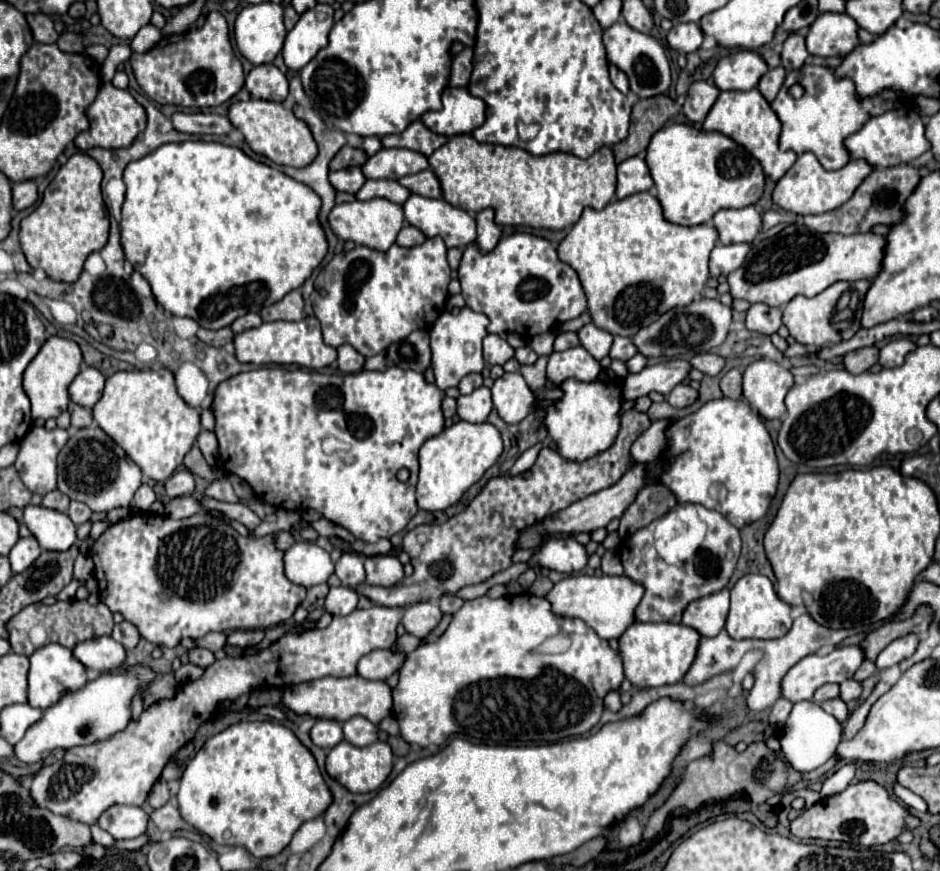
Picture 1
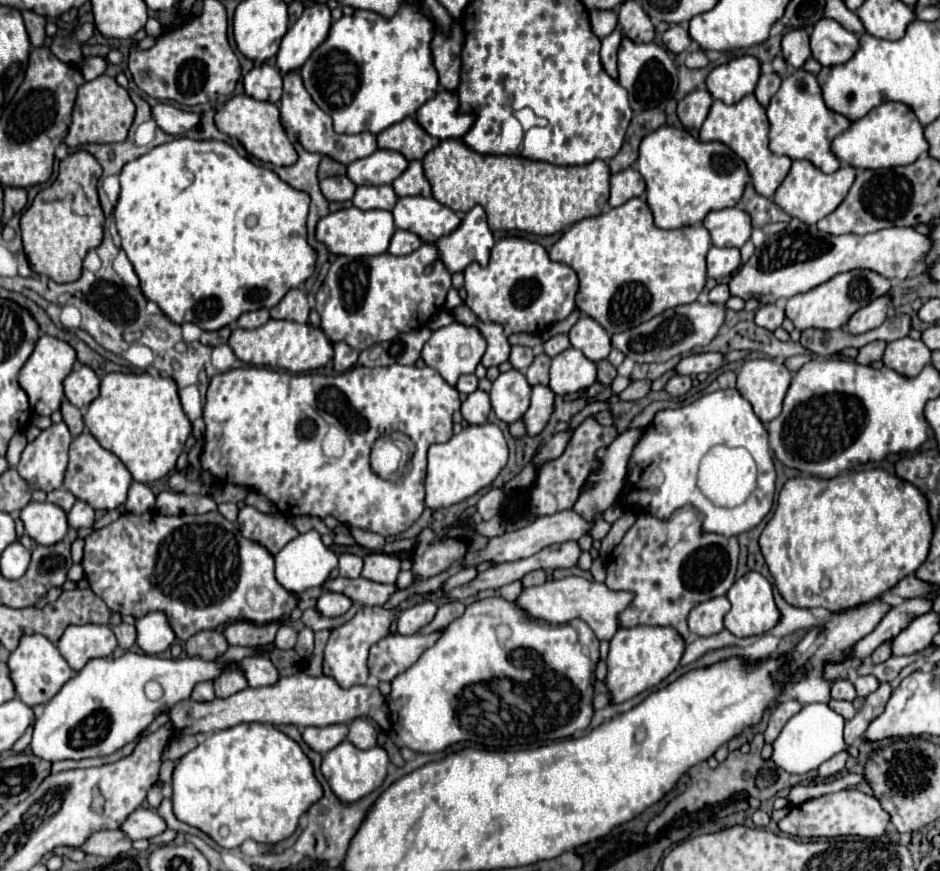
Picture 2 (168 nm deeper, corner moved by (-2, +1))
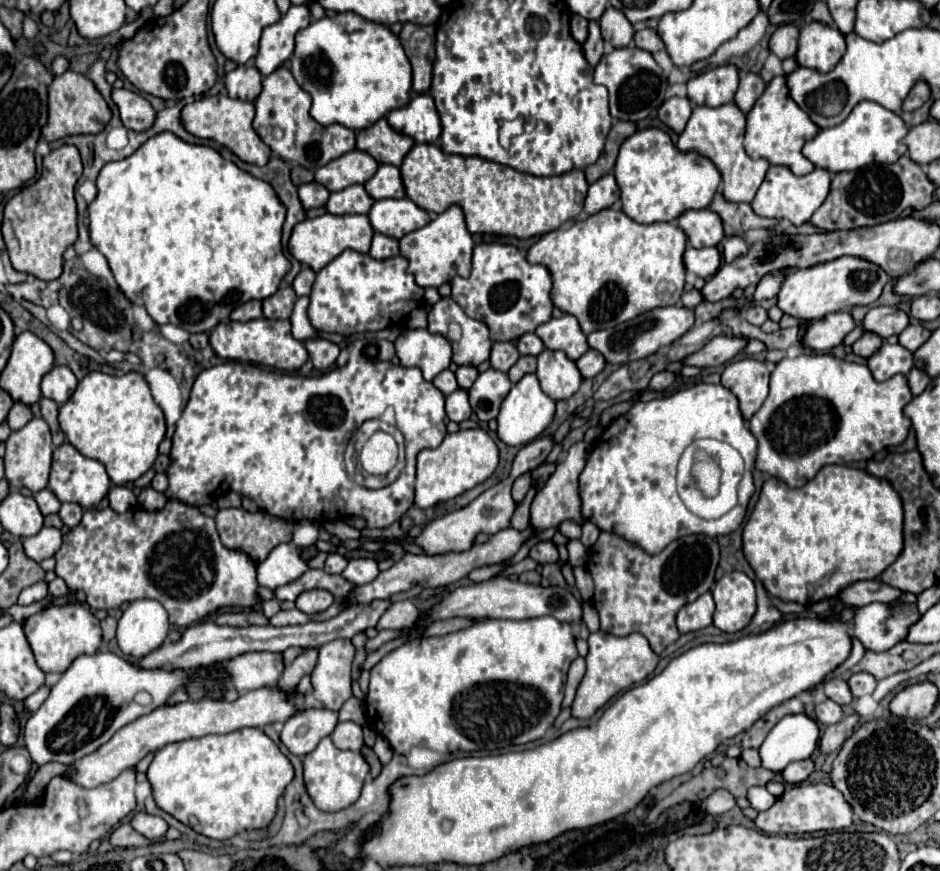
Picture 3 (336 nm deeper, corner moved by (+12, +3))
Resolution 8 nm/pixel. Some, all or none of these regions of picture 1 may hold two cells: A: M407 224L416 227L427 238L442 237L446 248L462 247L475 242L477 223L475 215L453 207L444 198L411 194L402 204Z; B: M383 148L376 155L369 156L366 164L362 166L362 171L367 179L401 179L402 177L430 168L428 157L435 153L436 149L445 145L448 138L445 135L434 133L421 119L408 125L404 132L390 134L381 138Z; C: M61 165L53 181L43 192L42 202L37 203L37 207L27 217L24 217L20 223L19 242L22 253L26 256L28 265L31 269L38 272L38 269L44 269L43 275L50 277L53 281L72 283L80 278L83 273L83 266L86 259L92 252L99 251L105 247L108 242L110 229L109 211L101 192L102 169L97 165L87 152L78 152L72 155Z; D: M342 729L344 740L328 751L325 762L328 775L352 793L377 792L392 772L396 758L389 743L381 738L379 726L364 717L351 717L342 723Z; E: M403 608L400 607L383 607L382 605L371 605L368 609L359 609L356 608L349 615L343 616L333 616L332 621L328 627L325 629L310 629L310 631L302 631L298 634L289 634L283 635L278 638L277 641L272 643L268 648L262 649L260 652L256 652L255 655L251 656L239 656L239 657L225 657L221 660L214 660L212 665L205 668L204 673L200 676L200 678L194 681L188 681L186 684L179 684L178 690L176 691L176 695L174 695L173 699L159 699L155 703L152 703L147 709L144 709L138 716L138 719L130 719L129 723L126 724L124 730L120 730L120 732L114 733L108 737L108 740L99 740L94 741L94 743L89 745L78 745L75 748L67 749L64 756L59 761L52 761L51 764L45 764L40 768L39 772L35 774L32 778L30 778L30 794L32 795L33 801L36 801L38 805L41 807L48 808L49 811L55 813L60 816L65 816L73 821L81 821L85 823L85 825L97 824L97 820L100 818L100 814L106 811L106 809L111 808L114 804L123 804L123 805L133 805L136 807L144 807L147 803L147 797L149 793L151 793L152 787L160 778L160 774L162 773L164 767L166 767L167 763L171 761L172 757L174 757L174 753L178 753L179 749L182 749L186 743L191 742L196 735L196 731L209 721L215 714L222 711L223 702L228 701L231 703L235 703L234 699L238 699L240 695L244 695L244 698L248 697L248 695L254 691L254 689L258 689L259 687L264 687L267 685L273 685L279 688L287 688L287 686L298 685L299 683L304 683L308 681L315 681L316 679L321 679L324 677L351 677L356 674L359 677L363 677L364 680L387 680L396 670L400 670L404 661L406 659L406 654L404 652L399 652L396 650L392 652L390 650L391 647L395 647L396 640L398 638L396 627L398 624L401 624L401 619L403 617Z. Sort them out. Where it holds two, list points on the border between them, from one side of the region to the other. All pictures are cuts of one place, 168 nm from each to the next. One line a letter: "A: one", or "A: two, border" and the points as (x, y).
A: one
B: two, border (383, 148), (409, 148), (421, 152), (427, 157)
C: one
D: two, border (381, 738), (363, 746), (355, 746), (344, 740)
E: two, border (389, 650), (375, 648), (365, 654), (357, 662), (354, 668), (355, 673)

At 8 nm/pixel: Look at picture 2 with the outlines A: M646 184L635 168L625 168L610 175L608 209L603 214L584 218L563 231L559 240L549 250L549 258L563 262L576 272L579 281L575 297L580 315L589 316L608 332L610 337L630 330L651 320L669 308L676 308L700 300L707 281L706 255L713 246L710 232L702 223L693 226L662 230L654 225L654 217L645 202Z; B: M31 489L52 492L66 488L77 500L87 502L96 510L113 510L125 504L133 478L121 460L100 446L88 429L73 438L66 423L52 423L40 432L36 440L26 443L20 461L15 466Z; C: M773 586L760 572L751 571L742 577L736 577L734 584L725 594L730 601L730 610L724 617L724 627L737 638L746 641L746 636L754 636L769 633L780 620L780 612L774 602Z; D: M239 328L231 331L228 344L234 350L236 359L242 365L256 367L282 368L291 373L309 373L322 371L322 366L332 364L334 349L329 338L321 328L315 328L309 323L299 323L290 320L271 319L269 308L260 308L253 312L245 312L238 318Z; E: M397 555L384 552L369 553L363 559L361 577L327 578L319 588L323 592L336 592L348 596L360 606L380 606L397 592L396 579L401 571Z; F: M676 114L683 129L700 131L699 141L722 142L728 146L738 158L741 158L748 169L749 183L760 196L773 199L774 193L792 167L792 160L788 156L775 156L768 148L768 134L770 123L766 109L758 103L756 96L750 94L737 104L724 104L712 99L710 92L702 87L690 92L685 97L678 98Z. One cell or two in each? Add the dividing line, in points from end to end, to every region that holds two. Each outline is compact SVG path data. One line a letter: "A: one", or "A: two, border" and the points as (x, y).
A: two, border (643, 198), (641, 196), (631, 197), (616, 207), (608, 207)
B: two, border (73, 438), (68, 447), (68, 460), (63, 477), (63, 486)
C: one
D: two, border (271, 319), (257, 327), (249, 329), (239, 327)
E: two, border (361, 577), (378, 581), (394, 585)
F: two, border (713, 99), (707, 116), (699, 127), (700, 130)

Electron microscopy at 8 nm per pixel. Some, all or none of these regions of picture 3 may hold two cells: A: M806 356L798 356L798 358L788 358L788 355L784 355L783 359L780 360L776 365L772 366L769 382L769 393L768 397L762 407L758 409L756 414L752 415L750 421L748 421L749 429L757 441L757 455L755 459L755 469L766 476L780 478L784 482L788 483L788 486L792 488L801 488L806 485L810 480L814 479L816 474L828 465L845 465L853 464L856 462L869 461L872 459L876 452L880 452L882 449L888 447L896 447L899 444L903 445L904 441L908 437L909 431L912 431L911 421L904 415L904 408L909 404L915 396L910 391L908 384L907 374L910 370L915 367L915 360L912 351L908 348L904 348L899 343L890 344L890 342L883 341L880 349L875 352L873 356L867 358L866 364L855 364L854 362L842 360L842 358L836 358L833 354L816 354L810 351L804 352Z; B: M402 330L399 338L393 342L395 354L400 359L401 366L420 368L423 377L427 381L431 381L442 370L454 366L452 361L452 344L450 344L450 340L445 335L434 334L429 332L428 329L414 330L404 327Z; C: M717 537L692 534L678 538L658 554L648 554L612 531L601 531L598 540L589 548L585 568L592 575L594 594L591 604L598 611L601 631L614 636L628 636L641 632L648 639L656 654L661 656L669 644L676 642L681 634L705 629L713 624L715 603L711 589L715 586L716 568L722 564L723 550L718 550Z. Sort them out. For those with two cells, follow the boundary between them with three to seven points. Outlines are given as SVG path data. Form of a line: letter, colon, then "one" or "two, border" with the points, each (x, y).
A: two, border (866, 363), (872, 376), (878, 381), (884, 381), (896, 373), (906, 375)
B: one
C: two, border (710, 591), (705, 591), (692, 601), (686, 603), (677, 612), (675, 624), (680, 634)

